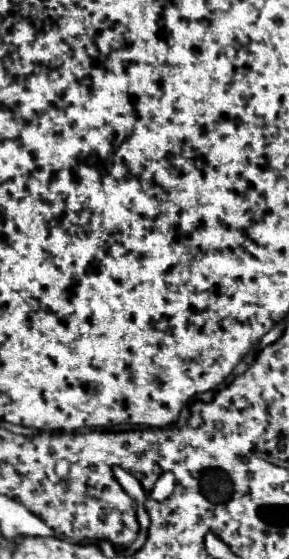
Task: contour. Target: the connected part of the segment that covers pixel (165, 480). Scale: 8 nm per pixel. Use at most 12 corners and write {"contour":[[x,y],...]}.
{"contour":[[164,472],[154,484],[150,498],[156,502],[172,494],[176,484],[172,472]]}

